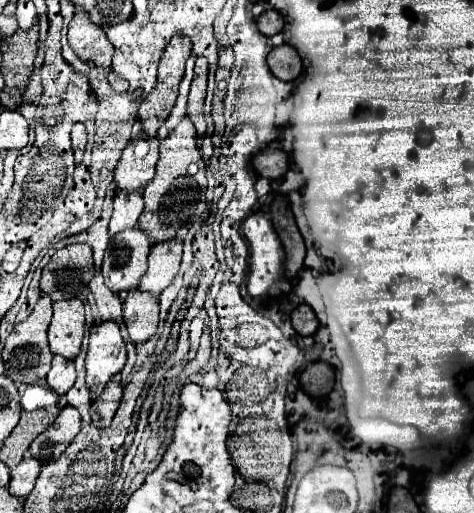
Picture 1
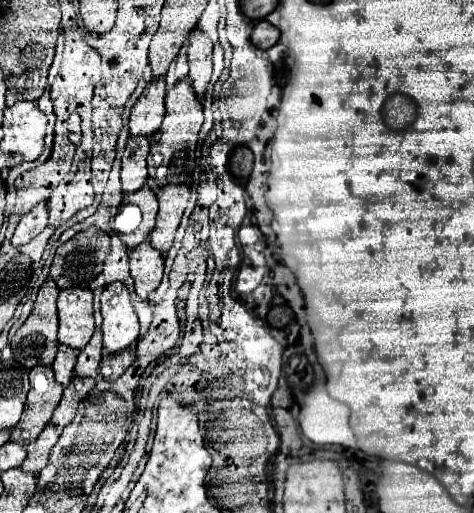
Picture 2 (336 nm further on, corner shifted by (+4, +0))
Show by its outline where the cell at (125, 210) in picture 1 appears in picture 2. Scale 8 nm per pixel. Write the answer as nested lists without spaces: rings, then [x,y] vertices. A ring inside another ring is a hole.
[[[128,138],[124,156],[122,156],[122,190],[124,194],[132,194],[138,188],[142,188],[142,184],[148,178],[148,170],[146,170],[146,156],[150,152],[148,146],[148,138],[140,138],[140,140],[132,140]]]

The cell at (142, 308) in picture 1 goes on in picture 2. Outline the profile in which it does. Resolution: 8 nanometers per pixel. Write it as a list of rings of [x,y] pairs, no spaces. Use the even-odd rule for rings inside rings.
[[[148,242],[130,250],[130,276],[136,286],[134,292],[140,300],[148,300],[150,294],[160,286],[162,272],[164,260]]]

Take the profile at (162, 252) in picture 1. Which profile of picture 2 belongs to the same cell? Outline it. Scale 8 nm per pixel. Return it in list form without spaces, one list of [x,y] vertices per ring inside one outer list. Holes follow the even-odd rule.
[[[168,184],[168,188],[158,190],[158,216],[156,216],[156,226],[150,234],[150,244],[156,248],[160,254],[166,254],[172,246],[176,228],[180,226],[182,214],[188,204],[190,190],[184,184]]]

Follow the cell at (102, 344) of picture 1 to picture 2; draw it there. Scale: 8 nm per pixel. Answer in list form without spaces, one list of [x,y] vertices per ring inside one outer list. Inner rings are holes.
[[[112,282],[110,286],[106,286],[100,296],[100,304],[104,318],[104,350],[108,354],[116,354],[130,348],[138,338],[140,326],[126,286],[122,282]]]

